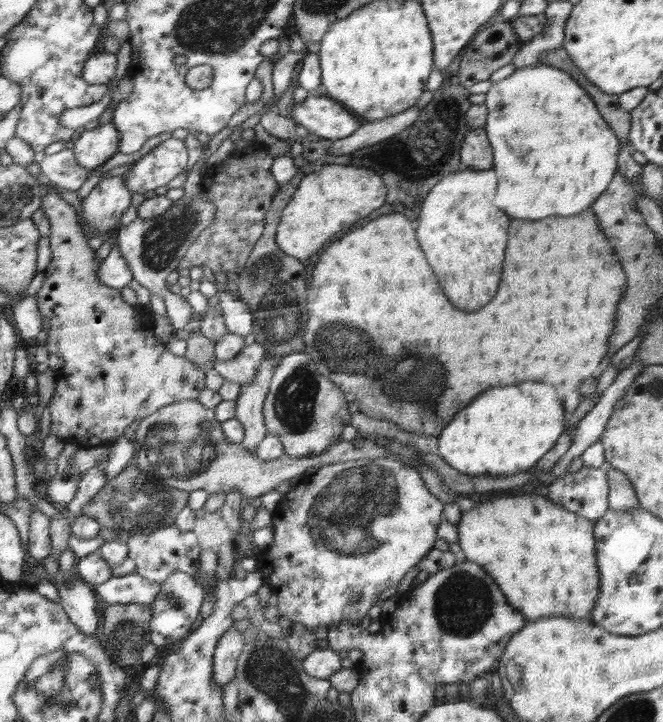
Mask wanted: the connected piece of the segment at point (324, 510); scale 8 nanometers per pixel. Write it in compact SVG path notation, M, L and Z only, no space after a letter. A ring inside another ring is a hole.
M390 456L359 458L358 460L329 464L314 469L309 472L309 476L310 478L305 476L294 489L284 494L280 504L272 513L273 541L266 550L262 550L259 558L256 558L257 569L255 571L262 575L263 584L270 586L273 596L276 597L276 607L279 608L282 617L301 622L312 631L316 630L318 626L338 627L340 623L348 621L356 625L378 602L378 596L382 590L396 586L406 576L406 572L430 552L430 548L434 546L434 540L437 540L436 528L438 528L440 516L442 516L442 502L428 490L422 473L413 467L405 466L400 460ZM354 594L359 594L359 600L352 601Z

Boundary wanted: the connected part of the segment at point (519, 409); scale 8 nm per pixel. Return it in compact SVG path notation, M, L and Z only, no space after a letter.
M524 382L518 386L500 386L484 392L476 404L470 404L444 427L437 436L438 454L452 467L467 475L522 475L522 470L532 468L559 440L564 432L564 408L552 384Z

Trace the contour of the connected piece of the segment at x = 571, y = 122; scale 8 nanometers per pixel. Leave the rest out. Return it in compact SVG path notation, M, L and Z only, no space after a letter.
M540 63L538 66L529 66L516 69L510 76L493 83L486 93L485 103L487 106L487 121L485 128L487 131L487 139L491 143L491 147L496 148L496 174L498 174L498 192L496 192L496 208L504 208L504 212L508 212L508 216L512 218L526 218L526 220L540 220L546 216L572 216L572 214L580 214L582 210L586 211L591 208L591 204L606 190L610 184L614 174L616 174L616 154L618 154L618 138L614 136L614 131L608 128L608 123L598 114L597 106L590 100L590 95L578 86L578 82L574 82L574 78L564 72L562 69Z

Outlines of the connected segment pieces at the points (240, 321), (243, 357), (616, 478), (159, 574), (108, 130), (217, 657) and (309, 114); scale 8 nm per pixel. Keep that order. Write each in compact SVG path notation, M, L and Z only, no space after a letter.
M212 279L212 280L210 280L210 281L216 286L216 289L217 289L216 295L217 295L218 298L219 298L219 304L218 304L217 306L221 309L221 313L222 313L222 316L223 316L225 325L227 326L228 332L234 333L234 334L239 334L240 336L243 336L243 337L245 338L245 337L248 336L248 334L251 332L251 326L252 326L252 312L251 312L251 310L249 309L249 306L248 306L246 303L241 302L241 301L238 300L238 299L234 300L234 296L233 296L233 294L232 294L232 290L231 290L231 291L228 291L228 290L227 290L226 292L219 291L218 288L217 288L216 280Z
M256 342L250 344L250 346L244 346L244 349L228 362L214 360L213 369L219 372L224 380L244 386L253 381L258 366L262 364L262 360L269 351L268 346Z
M609 466L607 470L608 484L610 485L610 510L627 511L639 506L639 497L635 492L631 479L620 469Z
M174 526L162 528L154 534L138 534L128 539L130 547L129 558L136 558L138 570L136 573L143 574L149 579L164 584L174 572L185 572L186 574L196 575L201 566L201 548L197 536L192 532L182 532Z
M111 120L85 129L70 145L74 147L79 163L95 171L121 151L122 142L123 132Z
M231 627L219 640L214 654L214 679L215 684L224 690L233 680L238 657L245 645L244 637L240 631Z
M308 94L302 103L294 103L294 122L303 132L310 132L321 138L346 139L361 127L360 118L344 110L340 103L330 97Z

